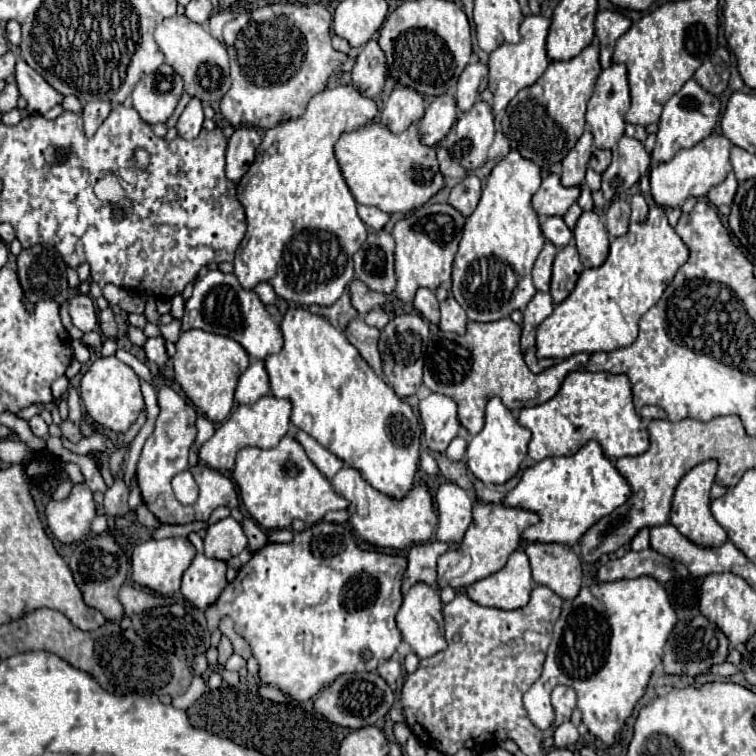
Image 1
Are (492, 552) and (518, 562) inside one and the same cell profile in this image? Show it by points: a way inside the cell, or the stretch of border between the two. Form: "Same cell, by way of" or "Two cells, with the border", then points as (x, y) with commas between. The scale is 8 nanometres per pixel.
Two cells, with the border (465, 590), (471, 584), (484, 580), (487, 576), (495, 574), (495, 572), (499, 572), (507, 563), (509, 556), (515, 550), (521, 548)

